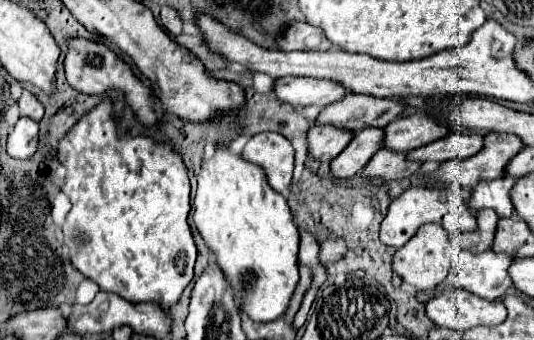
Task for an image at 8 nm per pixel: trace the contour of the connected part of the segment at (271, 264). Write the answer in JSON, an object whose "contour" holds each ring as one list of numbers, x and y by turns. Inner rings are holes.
{"contour":[[217,145,213,157,203,159,197,181,199,187,193,205,193,223,207,241,225,277,233,283,235,295,241,299,241,309,247,311,247,315,255,321,279,319,291,301,295,285,299,283,299,231,293,223,293,215,285,197,271,189,267,175,263,175,263,169,259,165,243,159,237,153,231,153,229,145]]}

